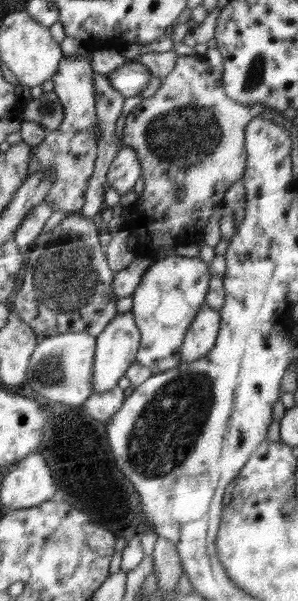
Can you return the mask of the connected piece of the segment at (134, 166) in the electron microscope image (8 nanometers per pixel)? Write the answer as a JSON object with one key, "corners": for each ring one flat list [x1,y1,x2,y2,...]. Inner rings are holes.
{"corners":[[122,145,117,151,106,174,106,186,114,188,119,195,133,190,135,182,141,175,141,165,137,153]]}

